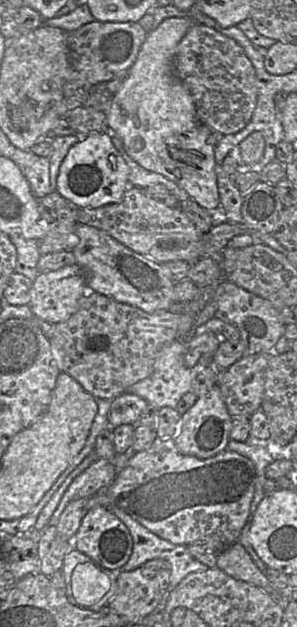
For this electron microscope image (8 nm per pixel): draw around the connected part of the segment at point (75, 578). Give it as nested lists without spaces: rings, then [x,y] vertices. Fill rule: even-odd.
[[[72,549],[61,569],[68,601],[80,608],[99,610],[108,606],[117,590],[117,571],[103,568],[87,555]]]

